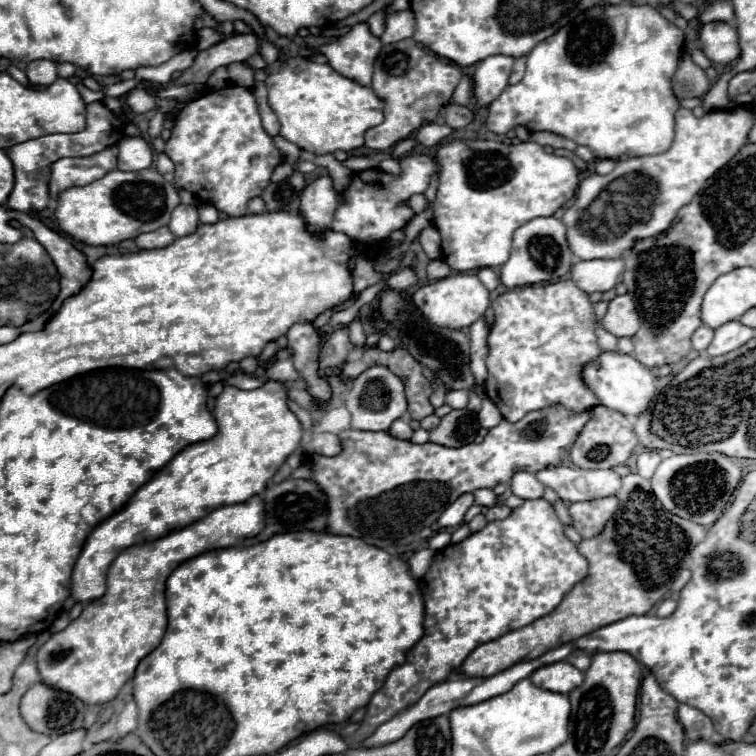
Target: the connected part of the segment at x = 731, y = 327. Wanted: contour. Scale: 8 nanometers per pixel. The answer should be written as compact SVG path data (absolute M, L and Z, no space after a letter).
M734 320L734 322L724 324L714 330L714 340L712 340L710 348L706 350L706 354L708 356L724 356L724 354L740 348L742 344L746 344L752 336L754 336L752 328L746 328L744 324Z

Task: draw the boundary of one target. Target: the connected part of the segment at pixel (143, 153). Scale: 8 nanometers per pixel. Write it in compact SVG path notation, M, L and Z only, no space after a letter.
M124 136L118 142L118 150L118 170L138 172L152 164L152 148L142 136Z

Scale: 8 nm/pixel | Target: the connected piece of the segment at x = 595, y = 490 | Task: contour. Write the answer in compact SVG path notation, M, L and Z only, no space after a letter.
M548 466L536 472L536 478L546 488L552 488L568 504L618 494L618 488L620 488L620 476L616 476L612 470Z

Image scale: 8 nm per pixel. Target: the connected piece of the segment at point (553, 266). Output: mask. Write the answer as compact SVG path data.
M554 216L534 218L534 220L526 222L522 228L518 228L518 232L514 232L512 254L510 254L508 262L502 266L500 280L506 288L554 282L570 272L572 262L574 262L574 256L568 248L566 226L560 220L556 220Z

